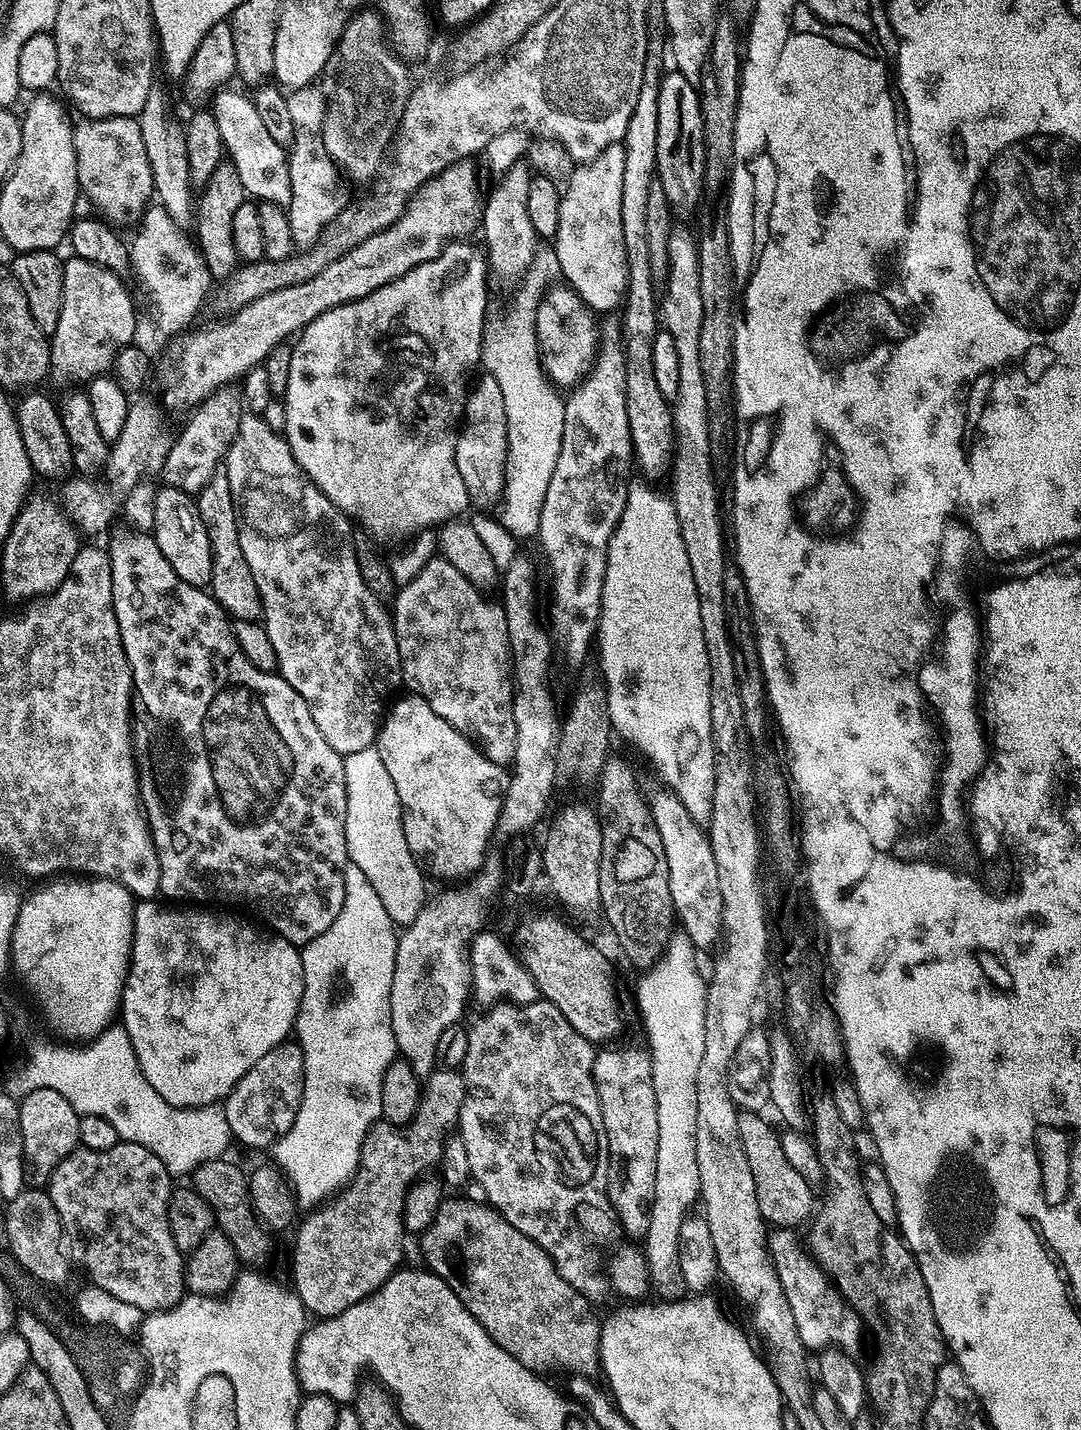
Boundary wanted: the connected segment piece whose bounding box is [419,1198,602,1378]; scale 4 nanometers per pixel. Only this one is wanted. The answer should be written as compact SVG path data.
M444 1198L440 1208L425 1229L420 1240L420 1252L424 1255L427 1267L436 1276L442 1277L458 1294L462 1306L474 1314L474 1318L490 1334L506 1354L518 1358L522 1366L526 1366L537 1374L547 1373L547 1368L561 1368L567 1374L595 1377L601 1371L600 1367L600 1325L601 1317L596 1317L592 1309L593 1301L583 1296L577 1288L554 1266L554 1262L522 1230L514 1230L510 1222L500 1211L493 1208L491 1204L478 1201L470 1201L465 1198L450 1200Z

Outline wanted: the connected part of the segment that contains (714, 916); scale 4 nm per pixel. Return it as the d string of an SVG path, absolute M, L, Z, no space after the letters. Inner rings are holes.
M671 794L663 795L657 800L653 799L651 806L652 817L665 844L673 910L679 923L684 923L681 924L682 930L697 950L715 949L724 935L724 907L722 893L718 891L718 866L714 863L714 850L710 850L707 831L692 819L682 802Z

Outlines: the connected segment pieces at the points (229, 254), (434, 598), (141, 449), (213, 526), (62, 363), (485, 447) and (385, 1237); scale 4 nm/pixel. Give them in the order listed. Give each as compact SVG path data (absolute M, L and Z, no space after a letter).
M221 162L210 174L208 185L199 193L194 204L194 243L209 268L212 278L223 278L236 271L238 257L234 250L234 214L238 206L246 203L246 193L242 186L242 178L238 178L238 170L230 162Z
M434 558L396 592L390 608L392 628L396 631L403 687L409 693L421 696L438 718L446 718L446 722L467 736L486 758L490 758L490 762L508 766L516 750L512 648L508 645L503 607L490 604L480 596L483 596L481 589L466 582L448 560Z
M140 400L137 404L136 401L129 403L126 426L122 426L122 434L111 441L108 465L104 468L102 482L92 478L69 478L59 485L60 511L76 527L81 537L103 537L109 531L113 523L111 520L121 511L126 494L130 494L130 490L134 490L134 486L140 484L141 480L151 477L151 472L163 473L166 454L170 454L173 439L174 428L172 432L158 405L151 404L148 400Z
M217 470L202 491L195 493L194 499L202 525L212 543L213 576L210 591L213 598L224 607L233 621L259 621L262 616L262 602L258 586L254 586L254 574L250 574L250 565L246 563L246 554L242 554L242 542L238 542L234 494L230 494L228 473Z
M81 256L64 260L62 314L58 318L58 330L50 338L51 371L55 375L57 372L64 380L91 382L105 375L120 350L133 343L136 308L124 283L110 270L94 262L86 262Z
M487 374L471 385L468 400L464 404L464 419L456 437L456 461L458 474L466 482L469 505L475 508L495 509L504 494L504 475L508 462L508 423L506 402L502 402L502 390L498 382Z
M437 1067L422 1084L422 1091L420 1094L420 1105L414 1114L411 1121L403 1126L393 1126L387 1122L377 1122L373 1124L372 1128L366 1134L364 1145L360 1151L360 1165L356 1168L356 1174L331 1197L330 1202L321 1203L319 1206L313 1207L312 1212L300 1224L300 1229L296 1232L296 1241L292 1244L292 1283L291 1287L294 1289L297 1298L304 1304L305 1313L316 1315L316 1318L327 1318L329 1316L337 1316L342 1314L350 1306L354 1306L359 1300L365 1298L372 1292L379 1290L382 1285L395 1274L396 1271L405 1263L404 1260L404 1236L406 1237L406 1229L404 1227L404 1199L407 1197L409 1188L413 1185L414 1181L424 1172L428 1167L433 1167L434 1162L439 1161L440 1149L444 1146L444 1137L449 1131L450 1124L455 1125L460 1115L460 1107L464 1101L464 1078L459 1071Z

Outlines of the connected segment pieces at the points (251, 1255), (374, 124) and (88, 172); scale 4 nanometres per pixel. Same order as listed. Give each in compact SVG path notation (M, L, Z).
M228 1158L211 1160L198 1166L195 1172L191 1173L190 1184L212 1207L212 1213L216 1219L215 1227L224 1232L226 1238L230 1238L241 1265L260 1266L256 1264L263 1262L274 1236L252 1208L252 1200L248 1196L248 1176L245 1170L243 1172L238 1165L231 1164Z
M375 11L363 12L357 13L358 16L353 15L344 25L344 33L340 35L339 42L326 62L318 87L324 94L323 138L330 158L349 177L352 175L356 180L368 182L375 177L376 169L380 167L396 138L396 128L400 125L402 110L408 101L410 83L408 72L404 69L405 61L386 45L386 30L381 17Z
M130 116L109 120L81 119L73 127L73 150L77 156L77 182L83 199L88 199L112 226L139 224L154 192L152 164L146 158L139 119Z

